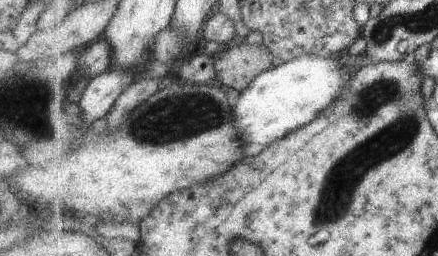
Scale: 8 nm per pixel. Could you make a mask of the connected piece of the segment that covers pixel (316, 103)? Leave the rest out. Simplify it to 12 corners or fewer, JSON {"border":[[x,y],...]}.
{"border":[[342,54],[262,73],[234,104],[248,145],[313,123],[350,82]]}

